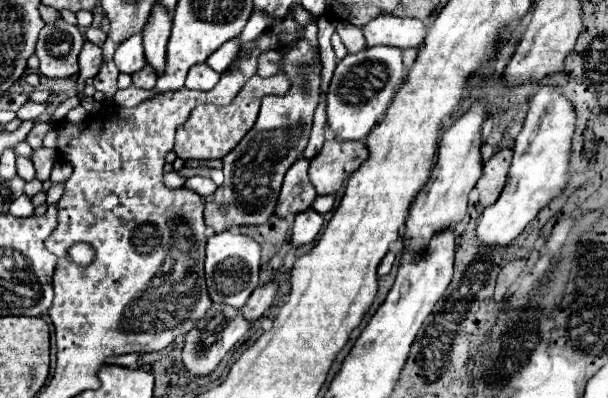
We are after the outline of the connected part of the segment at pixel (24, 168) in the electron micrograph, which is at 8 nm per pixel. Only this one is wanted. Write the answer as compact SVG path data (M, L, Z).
M18 156L16 158L16 166L18 166L18 176L26 182L30 182L34 178L34 166L32 166L32 160L30 158L24 158L24 156Z

